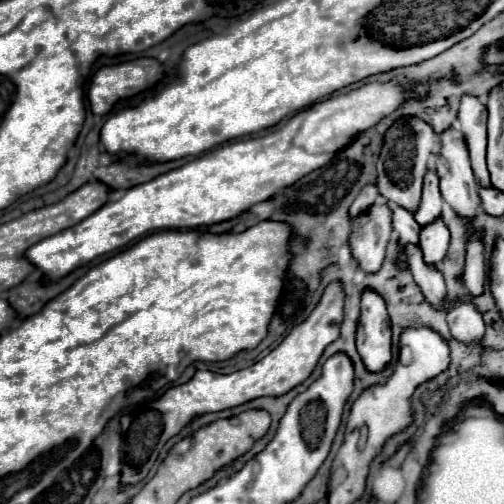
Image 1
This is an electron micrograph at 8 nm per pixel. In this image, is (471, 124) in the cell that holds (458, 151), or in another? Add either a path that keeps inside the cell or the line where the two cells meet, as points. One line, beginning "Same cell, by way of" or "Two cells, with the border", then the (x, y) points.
Two cells, with the border (457, 127), (461, 129), (463, 133), (465, 133), (466, 142), (469, 148), (470, 162), (474, 171), (474, 176), (478, 181), (479, 187)

